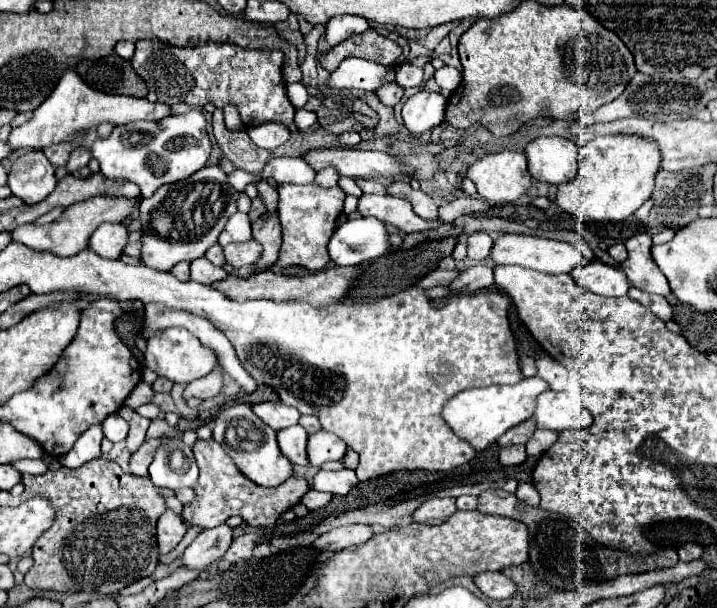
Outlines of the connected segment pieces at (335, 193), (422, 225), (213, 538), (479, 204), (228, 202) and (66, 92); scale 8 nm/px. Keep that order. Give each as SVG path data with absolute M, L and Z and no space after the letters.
M281 184L277 188L279 204L277 216L283 228L283 244L279 252L279 268L305 266L307 270L321 270L329 262L327 242L335 230L335 222L343 212L345 192L341 188L321 188L317 184Z
M363 194L359 198L359 214L361 216L373 216L377 220L381 220L383 224L391 224L395 228L399 228L401 232L409 234L409 232L423 232L423 230L431 230L431 222L425 222L423 218L419 218L411 204L395 198L395 196L377 196L377 194Z
M221 524L219 528L203 530L187 546L187 550L183 552L183 556L179 560L189 570L205 570L207 566L211 566L213 562L223 558L223 554L231 546L231 542L233 542L231 528L225 524Z
M459 196L453 202L439 206L439 210L441 210L441 218L439 220L441 222L453 222L459 216L475 214L475 212L487 212L489 208L491 208L489 202L485 202L479 196Z
M207 166L187 180L161 186L151 198L139 204L139 220L143 232L141 262L149 268L169 272L179 262L193 262L201 258L209 246L217 242L225 222L237 210L237 196L229 184L227 174L219 166Z
M67 70L53 94L33 112L33 118L25 122L19 128L13 128L9 134L9 148L11 150L43 150L51 144L65 142L69 134L77 130L89 130L93 126L99 126L101 122L113 122L113 124L129 124L135 120L161 120L165 116L171 116L171 108L165 104L151 104L147 98L133 98L133 96L111 96L97 92L89 88L73 70Z

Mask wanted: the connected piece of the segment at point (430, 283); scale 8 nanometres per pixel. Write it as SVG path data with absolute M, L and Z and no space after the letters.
M437 268L433 274L427 274L417 286L419 288L433 288L433 286L449 286L461 272L455 268L455 270L441 270Z

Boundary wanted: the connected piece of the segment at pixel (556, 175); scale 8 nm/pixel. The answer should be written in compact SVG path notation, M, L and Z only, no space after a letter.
M535 138L527 144L525 156L533 178L545 184L565 184L577 176L577 146L569 138Z

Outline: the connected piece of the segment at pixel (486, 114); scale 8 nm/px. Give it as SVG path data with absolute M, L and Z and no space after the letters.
M521 2L521 6L517 6L513 12L509 12L507 16L501 16L501 18L493 18L493 20L487 20L487 18L481 18L477 20L459 40L459 56L461 56L461 64L463 64L463 82L459 86L459 94L453 94L447 102L447 114L445 114L445 120L449 126L453 128L469 128L473 124L483 124L493 136L509 136L513 132L519 130L519 120L521 120L521 126L537 116L543 116L547 112L549 118L555 118L555 120L575 120L579 114L583 112L593 112L597 110L599 106L615 100L623 90L625 86L629 84L629 80L633 78L633 74L637 72L635 64L633 64L633 56L631 52L627 50L627 46L609 30L605 30L605 26L601 26L595 18L591 18L589 12L585 10L573 10L573 6L559 6L559 8L545 8L537 2Z

